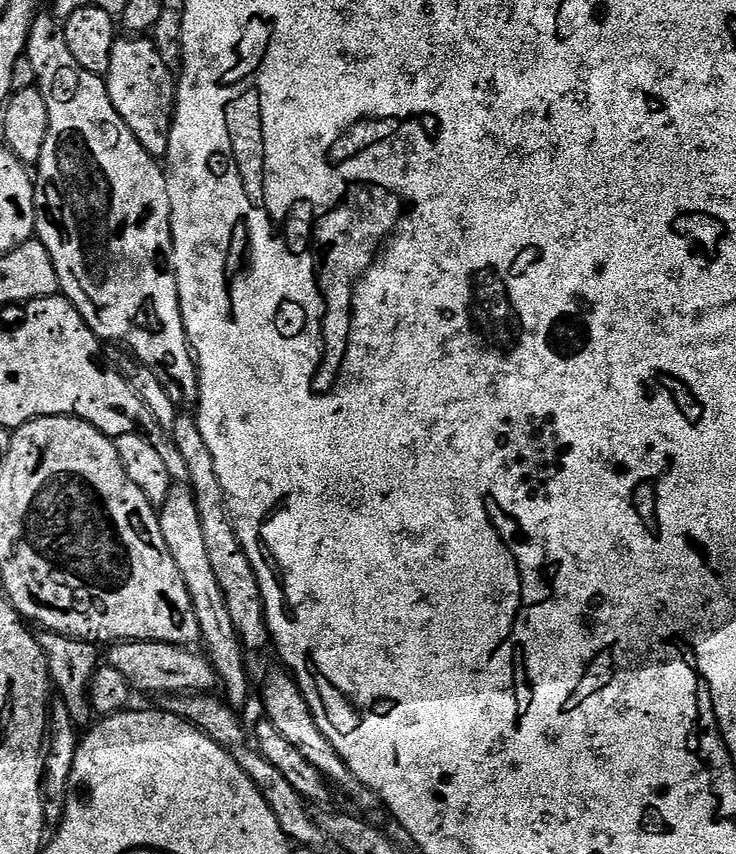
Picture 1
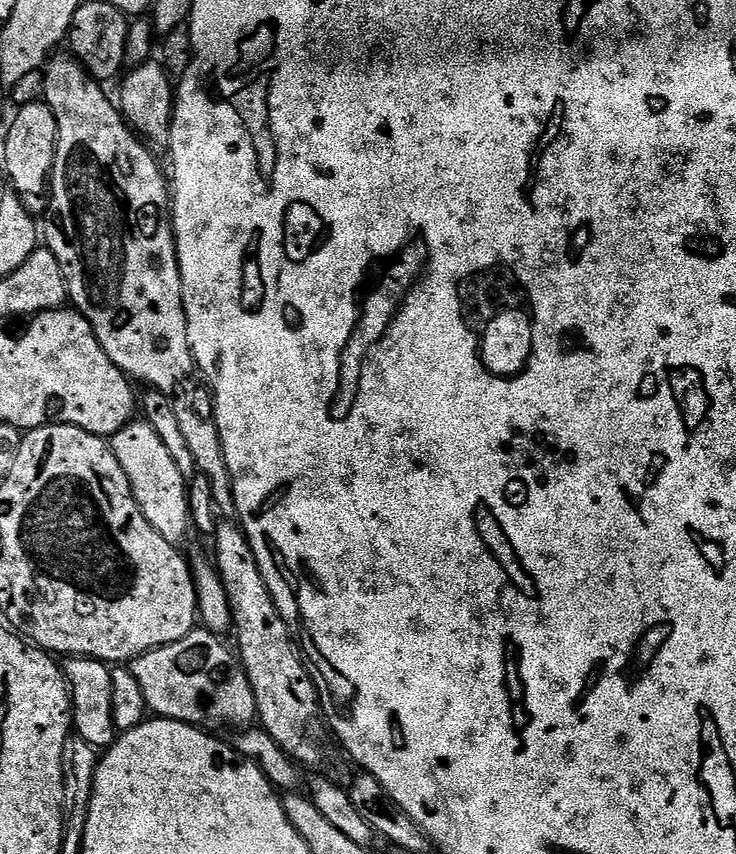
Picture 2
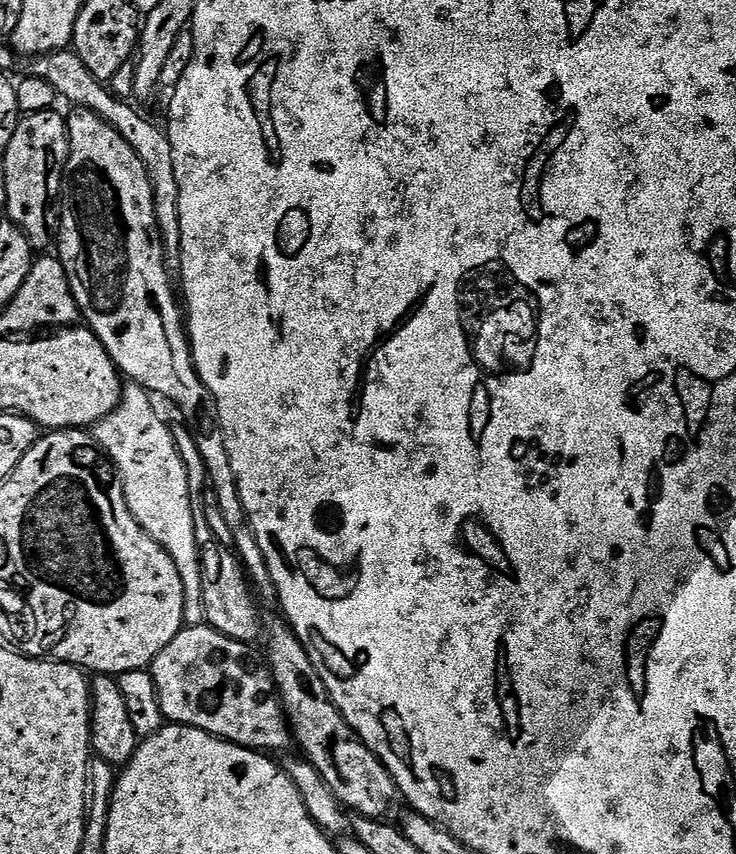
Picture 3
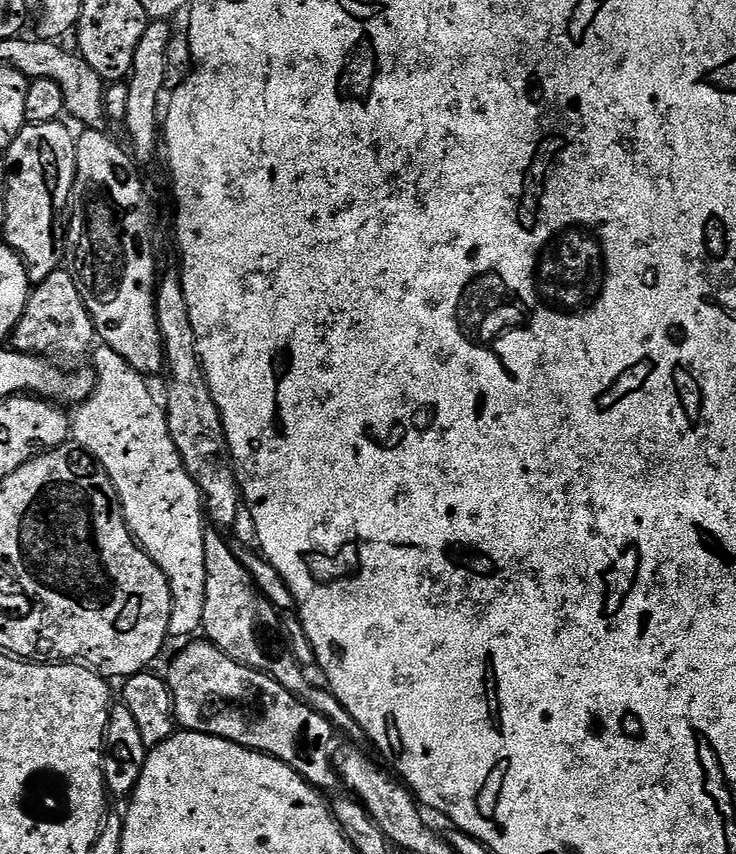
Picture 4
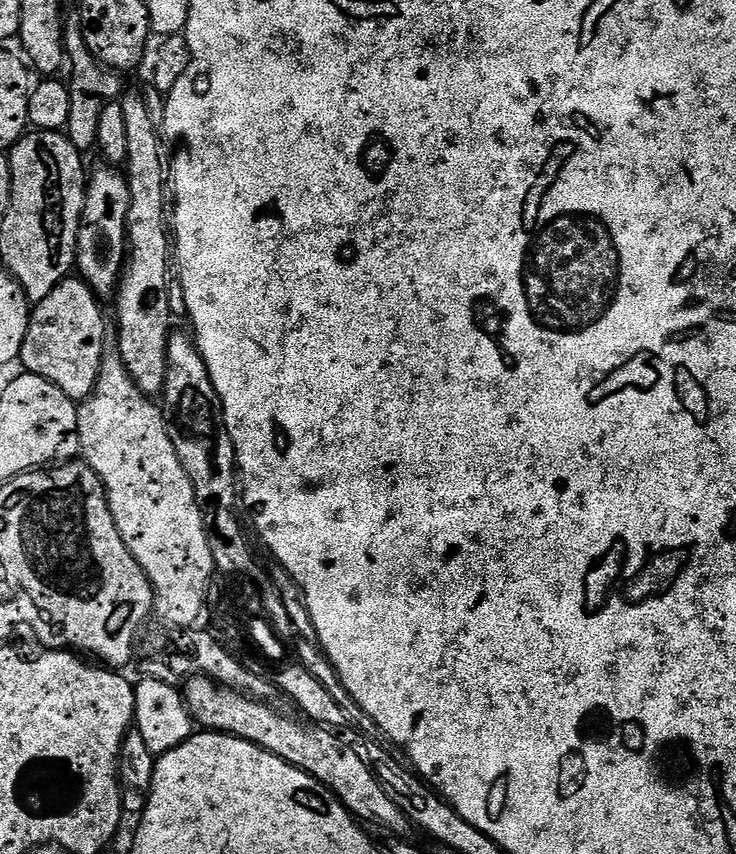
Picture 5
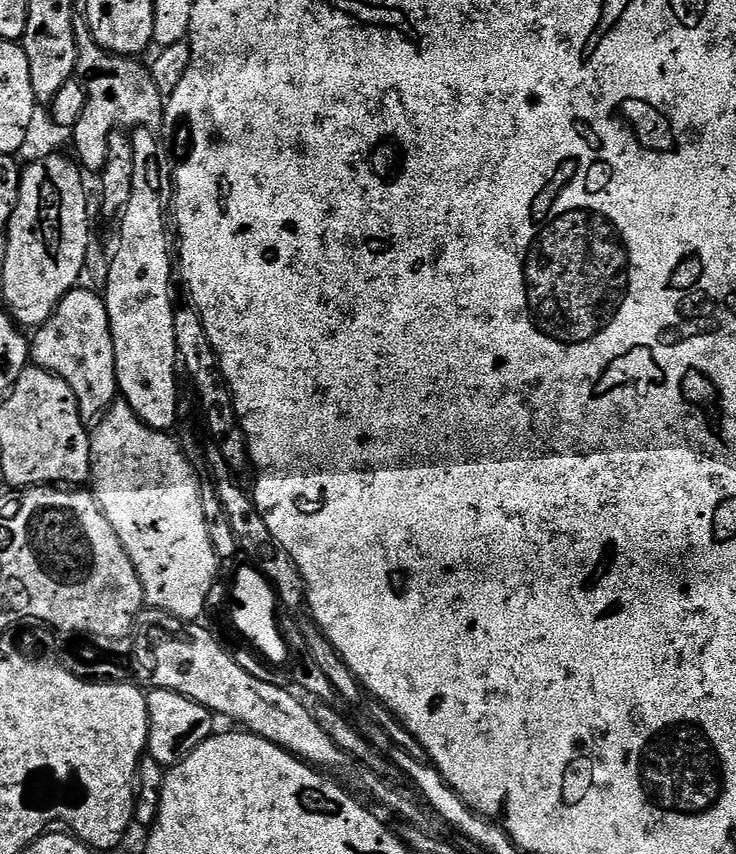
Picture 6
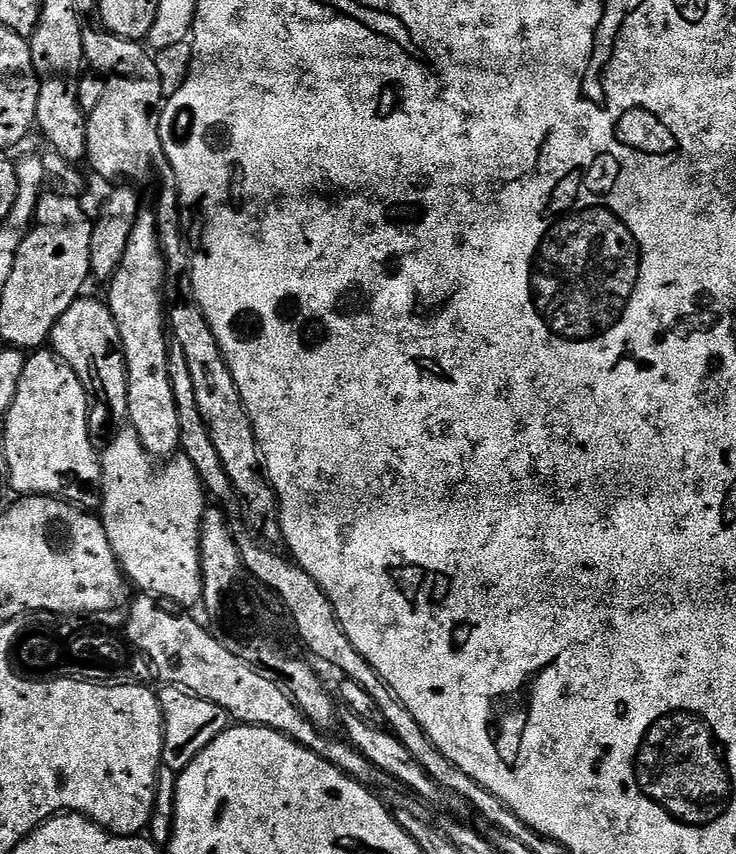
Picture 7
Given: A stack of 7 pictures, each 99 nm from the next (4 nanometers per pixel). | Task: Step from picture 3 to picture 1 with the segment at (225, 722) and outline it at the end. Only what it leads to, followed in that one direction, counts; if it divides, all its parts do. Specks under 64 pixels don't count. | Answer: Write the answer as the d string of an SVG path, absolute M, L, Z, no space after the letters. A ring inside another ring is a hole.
M125 640L117 642L107 649L106 662L114 666L126 678L126 682L131 684L137 693L140 692L160 692L159 694L204 694L213 683L217 683L216 671L212 666L209 657L203 651L192 652L191 647L179 644L163 644L157 640Z

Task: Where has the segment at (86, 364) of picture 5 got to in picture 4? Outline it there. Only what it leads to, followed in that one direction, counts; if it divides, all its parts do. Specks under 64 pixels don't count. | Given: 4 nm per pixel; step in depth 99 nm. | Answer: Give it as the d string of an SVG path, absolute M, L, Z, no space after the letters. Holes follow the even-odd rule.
M61 270L50 274L29 292L26 310L12 331L10 344L18 352L31 352L33 356L47 356L65 362L80 360L84 355L85 359L97 340L96 323L86 310L86 302L82 302L82 294L78 294L72 273Z

